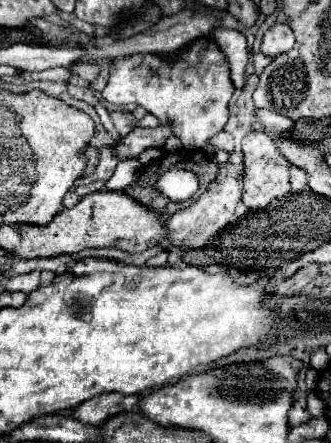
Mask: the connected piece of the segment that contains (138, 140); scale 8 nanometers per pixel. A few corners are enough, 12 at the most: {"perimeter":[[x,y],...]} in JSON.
{"perimeter":[[172,126],[134,128],[116,146],[118,158],[164,148]]}

